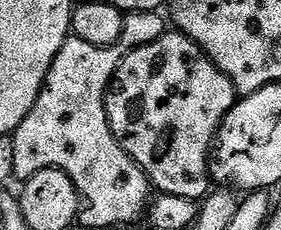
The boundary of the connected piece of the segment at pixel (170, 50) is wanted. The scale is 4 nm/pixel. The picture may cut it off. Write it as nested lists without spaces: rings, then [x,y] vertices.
[[[168,30],[164,32],[161,38],[157,38],[140,48],[134,48],[121,62],[121,66],[117,66],[115,76],[111,80],[111,87],[107,90],[107,121],[117,138],[117,142],[130,154],[133,162],[137,162],[139,169],[146,174],[148,180],[162,195],[202,201],[213,188],[213,181],[209,171],[211,149],[214,145],[215,137],[219,134],[219,129],[223,127],[223,119],[226,118],[229,110],[235,105],[236,99],[237,93],[233,82],[229,82],[226,74],[205,54],[205,50],[201,50],[201,46],[197,46],[197,42],[193,42],[193,38],[189,38],[184,32]]]

